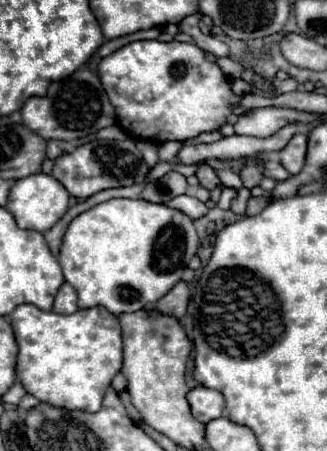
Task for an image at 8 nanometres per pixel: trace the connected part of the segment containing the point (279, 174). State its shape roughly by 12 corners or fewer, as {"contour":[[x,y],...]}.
{"contour":[[265,162],[263,174],[273,180],[291,176],[279,162]]}

